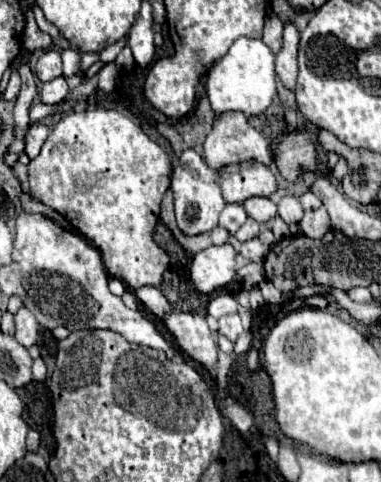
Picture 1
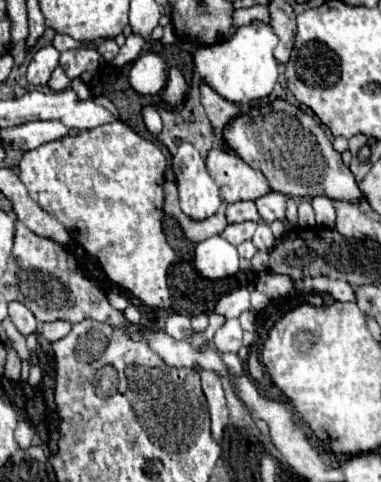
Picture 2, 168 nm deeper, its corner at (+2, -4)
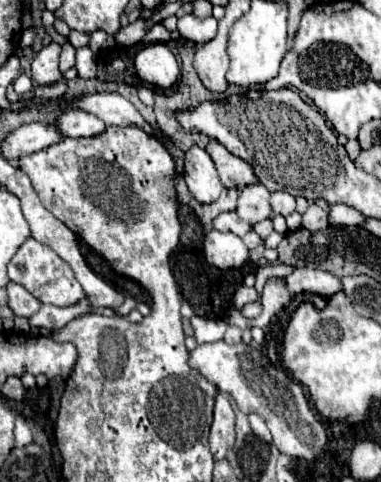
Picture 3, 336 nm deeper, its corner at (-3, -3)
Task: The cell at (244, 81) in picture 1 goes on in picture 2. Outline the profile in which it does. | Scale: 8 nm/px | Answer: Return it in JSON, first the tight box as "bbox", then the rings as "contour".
{"bbox":[195,20,279,104],"contour":[[[253,20],[247,26],[239,26],[235,34],[231,34],[227,40],[211,46],[201,46],[195,56],[197,72],[217,94],[223,98],[229,98],[229,102],[235,104],[249,104],[259,98],[267,98],[277,82],[277,60],[273,56],[273,50],[277,46],[279,38],[273,32],[271,24]]]}

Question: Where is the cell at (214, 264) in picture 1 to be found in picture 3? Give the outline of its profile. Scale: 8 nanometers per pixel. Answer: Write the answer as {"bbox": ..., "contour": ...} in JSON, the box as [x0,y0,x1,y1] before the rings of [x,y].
{"bbox":[204,229,248,271],"contour":[[[212,229],[204,237],[204,255],[208,265],[226,271],[242,267],[248,259],[248,249],[242,243],[242,239],[236,237],[234,233],[222,233]]]}

